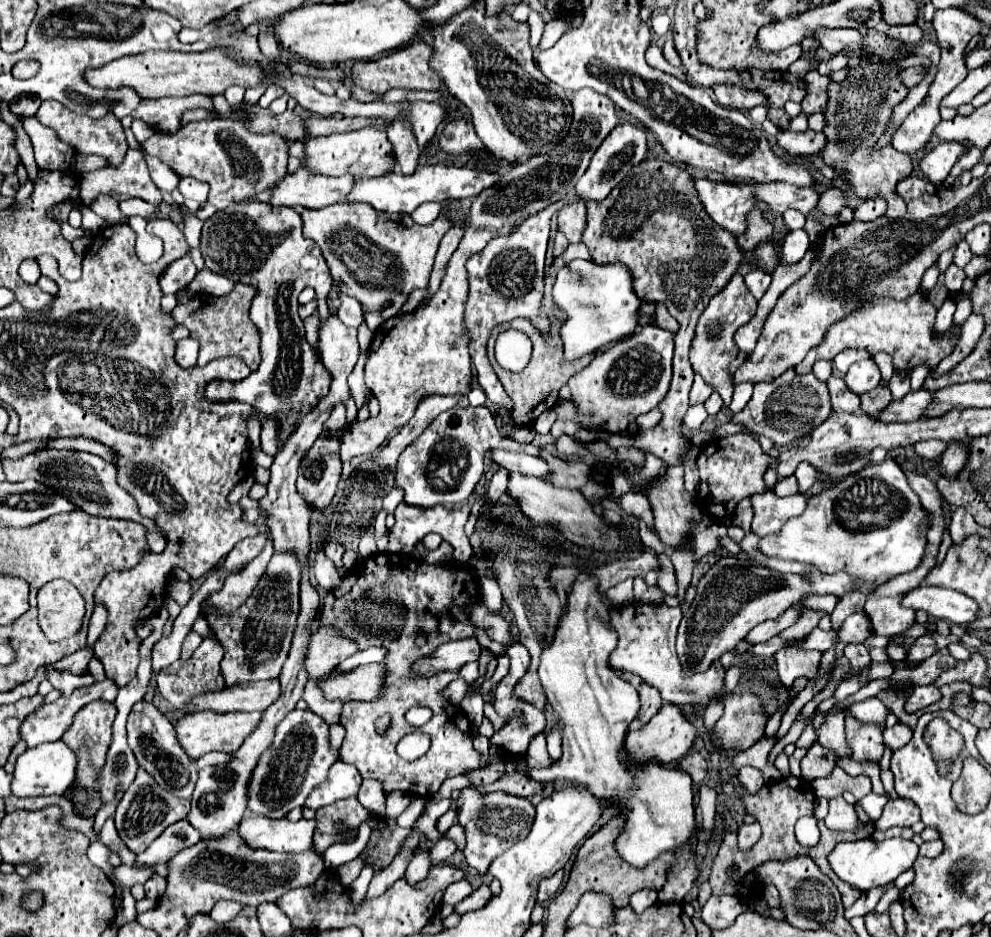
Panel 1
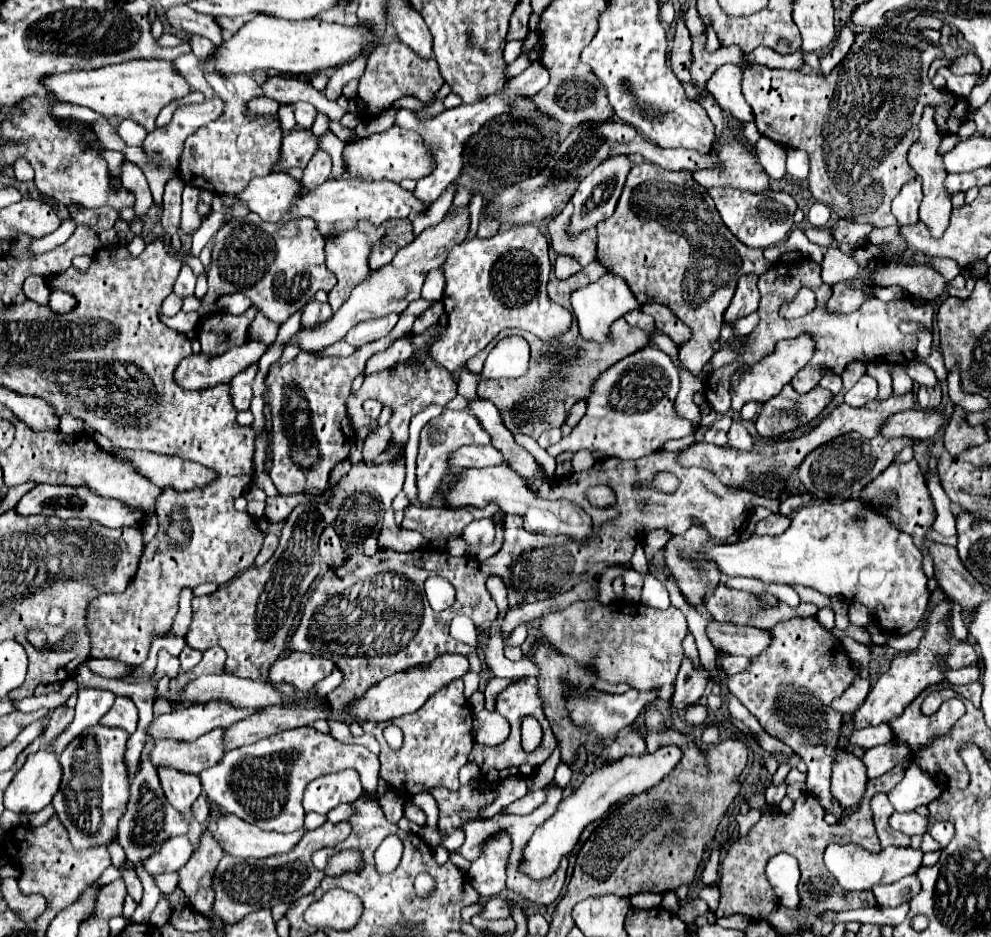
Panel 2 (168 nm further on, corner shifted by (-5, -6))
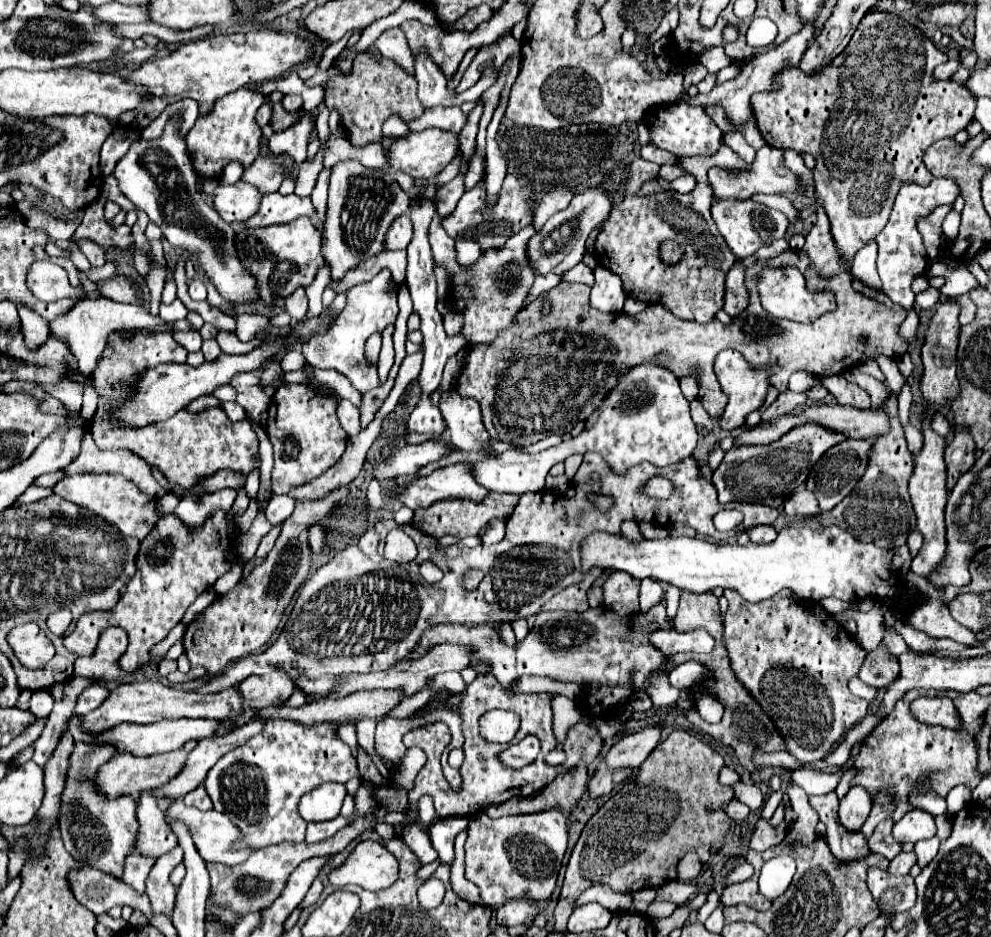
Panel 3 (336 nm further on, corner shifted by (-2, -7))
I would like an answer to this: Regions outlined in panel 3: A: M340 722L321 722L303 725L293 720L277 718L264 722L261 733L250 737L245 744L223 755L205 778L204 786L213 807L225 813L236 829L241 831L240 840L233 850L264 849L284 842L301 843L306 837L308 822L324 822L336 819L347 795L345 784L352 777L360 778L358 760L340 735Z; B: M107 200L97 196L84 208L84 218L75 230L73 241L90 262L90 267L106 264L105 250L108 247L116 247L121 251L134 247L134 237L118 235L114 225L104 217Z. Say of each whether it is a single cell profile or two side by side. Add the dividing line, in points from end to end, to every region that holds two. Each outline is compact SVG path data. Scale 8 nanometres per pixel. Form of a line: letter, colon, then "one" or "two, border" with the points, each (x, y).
A: two, border (343, 783), (324, 782), (299, 800), (299, 815), (307, 822)
B: two, border (73, 240), (89, 239), (97, 242), (105, 249)

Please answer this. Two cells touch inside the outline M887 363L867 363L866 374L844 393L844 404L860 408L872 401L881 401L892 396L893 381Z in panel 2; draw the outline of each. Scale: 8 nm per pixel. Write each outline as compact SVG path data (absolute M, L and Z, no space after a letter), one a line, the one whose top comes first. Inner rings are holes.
M876 362L867 363L866 374L872 376L878 382L879 390L875 401L881 401L892 396L893 393L893 381L891 371L888 370L887 363Z
M864 374L860 380L854 384L854 387L845 391L844 404L853 406L853 408L860 408L868 404L868 402L875 401L878 390L878 382L876 382L872 376Z

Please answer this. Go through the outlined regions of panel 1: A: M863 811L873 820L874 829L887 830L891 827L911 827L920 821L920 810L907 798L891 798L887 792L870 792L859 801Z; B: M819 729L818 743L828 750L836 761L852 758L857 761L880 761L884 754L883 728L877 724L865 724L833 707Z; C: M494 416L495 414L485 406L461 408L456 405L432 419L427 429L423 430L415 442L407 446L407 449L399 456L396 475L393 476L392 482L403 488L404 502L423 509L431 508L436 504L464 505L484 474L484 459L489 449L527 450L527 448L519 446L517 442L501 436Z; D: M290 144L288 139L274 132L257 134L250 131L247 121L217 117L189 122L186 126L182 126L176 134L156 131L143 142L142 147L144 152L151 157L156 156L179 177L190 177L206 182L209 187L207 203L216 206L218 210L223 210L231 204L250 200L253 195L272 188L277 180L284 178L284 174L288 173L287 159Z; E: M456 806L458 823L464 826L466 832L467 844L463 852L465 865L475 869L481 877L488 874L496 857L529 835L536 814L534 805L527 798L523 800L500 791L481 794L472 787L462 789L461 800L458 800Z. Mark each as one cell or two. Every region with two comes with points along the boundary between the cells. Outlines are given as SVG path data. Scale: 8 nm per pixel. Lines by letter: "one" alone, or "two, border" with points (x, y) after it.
A: two, border (891, 798), (884, 804), (880, 816), (875, 822)
B: two, border (845, 712), (843, 719), (844, 732), (852, 757)
C: one
D: one
E: one

